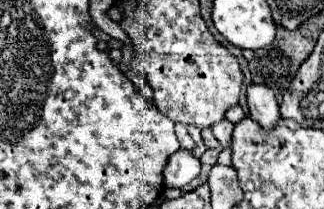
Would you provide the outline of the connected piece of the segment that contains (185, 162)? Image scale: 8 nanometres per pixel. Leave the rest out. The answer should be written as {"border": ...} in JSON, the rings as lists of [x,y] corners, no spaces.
{"border":[[[176,151],[164,167],[166,189],[182,189],[200,173],[200,161],[190,151]]]}

